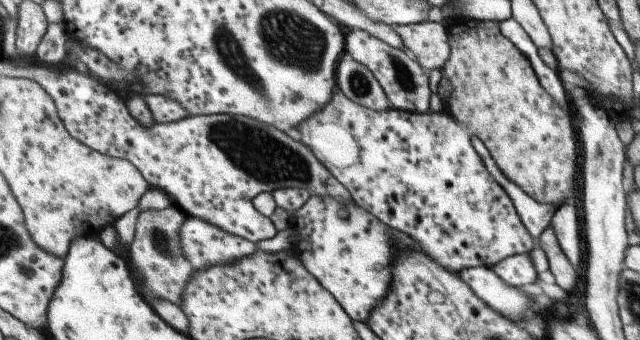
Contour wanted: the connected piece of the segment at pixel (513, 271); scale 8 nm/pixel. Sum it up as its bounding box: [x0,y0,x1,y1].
[491,254,538,290]

